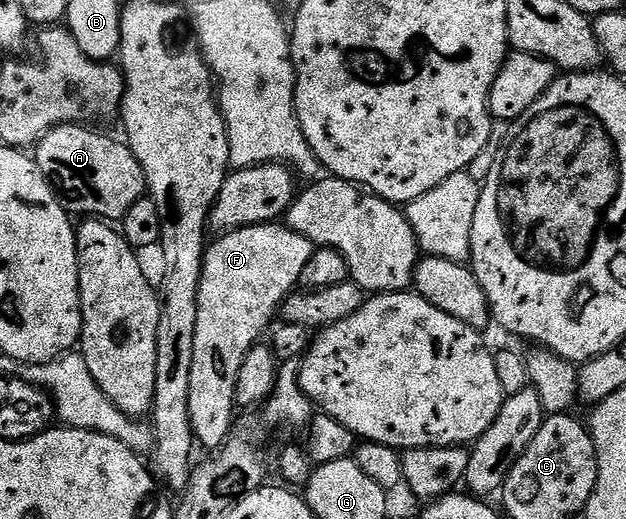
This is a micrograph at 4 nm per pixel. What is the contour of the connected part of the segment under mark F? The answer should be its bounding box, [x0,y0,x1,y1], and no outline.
[188,223,316,451]

